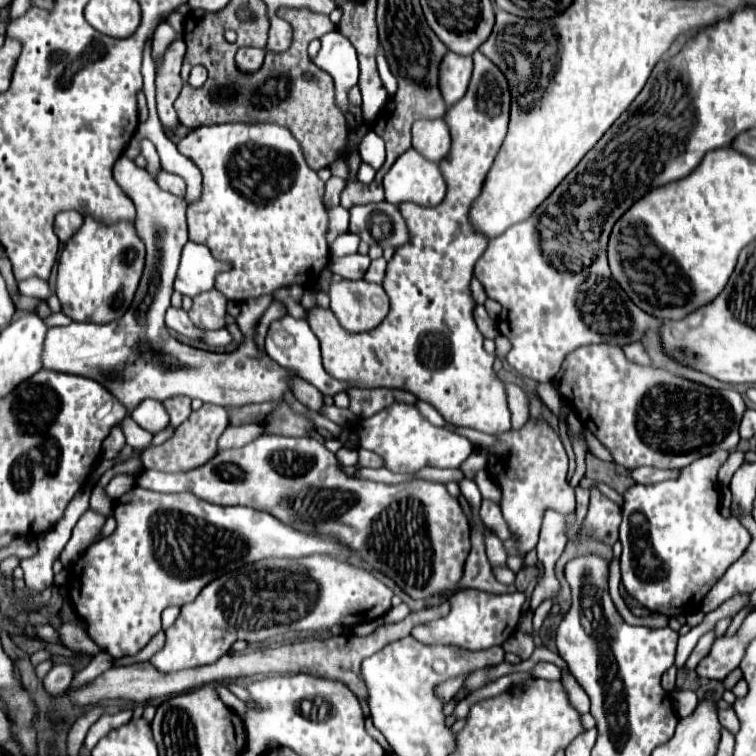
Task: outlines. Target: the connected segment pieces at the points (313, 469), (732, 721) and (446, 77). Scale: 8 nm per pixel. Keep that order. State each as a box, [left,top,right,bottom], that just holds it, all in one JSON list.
[[137,435,471,599],[717,707,739,733],[439,51,473,107]]

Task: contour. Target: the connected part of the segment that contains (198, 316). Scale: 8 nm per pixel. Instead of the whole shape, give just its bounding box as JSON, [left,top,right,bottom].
[189,291,227,331]

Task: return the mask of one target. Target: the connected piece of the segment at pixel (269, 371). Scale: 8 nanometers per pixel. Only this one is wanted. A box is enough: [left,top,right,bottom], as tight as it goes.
[43,155,289,415]

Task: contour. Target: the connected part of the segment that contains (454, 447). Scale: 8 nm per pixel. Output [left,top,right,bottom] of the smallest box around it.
[351,403,473,473]

